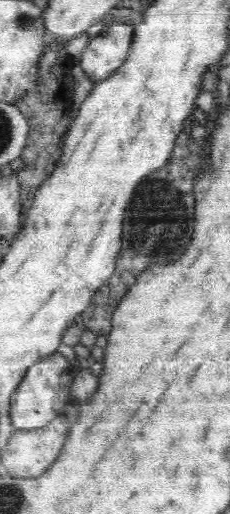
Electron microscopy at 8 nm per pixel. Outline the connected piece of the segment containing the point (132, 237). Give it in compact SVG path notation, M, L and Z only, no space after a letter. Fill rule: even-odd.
M181 135L168 163L163 168L148 174L137 186L124 216L125 228L123 228L121 238L123 244L121 244L119 256L115 260L115 272L97 290L91 304L80 314L81 322L87 328L86 330L91 330L97 337L108 337L115 308L119 306L119 302L123 300L131 286L135 284L139 274L149 264L169 264L183 256L183 252L189 246L189 240L193 236L193 226L195 226L193 202L191 202L191 182L195 182L195 178L198 178L198 175L203 173L208 165L210 165L209 153L197 145L195 139ZM149 194L153 194L151 200L147 198Z

